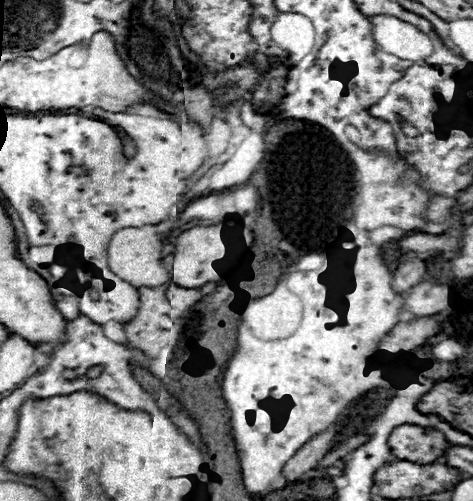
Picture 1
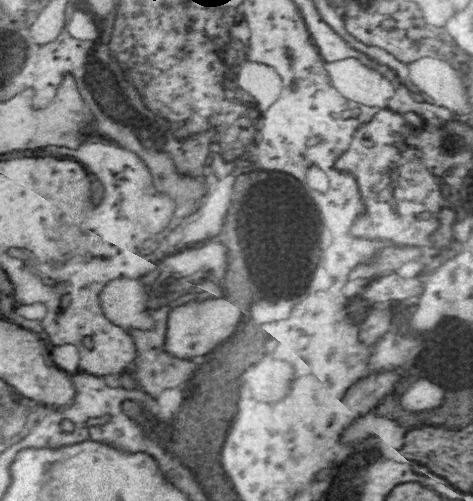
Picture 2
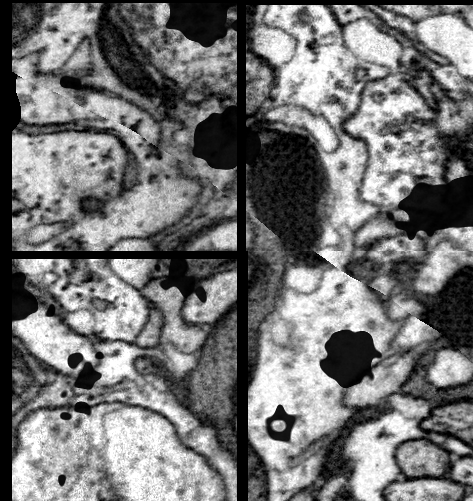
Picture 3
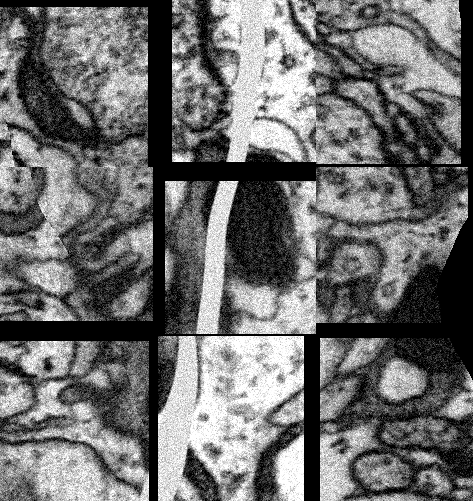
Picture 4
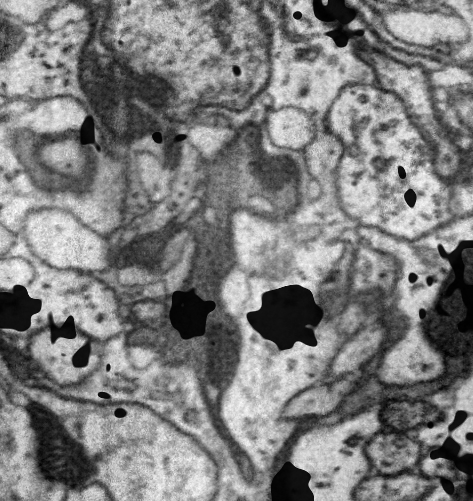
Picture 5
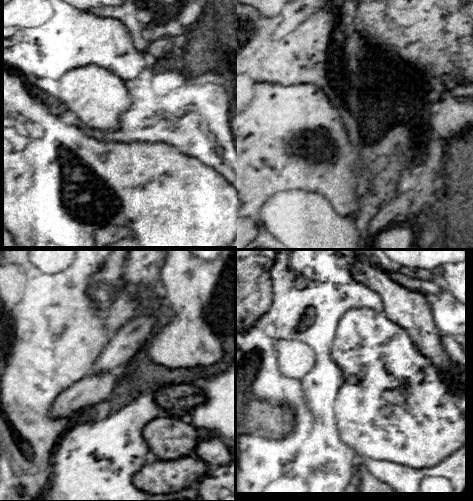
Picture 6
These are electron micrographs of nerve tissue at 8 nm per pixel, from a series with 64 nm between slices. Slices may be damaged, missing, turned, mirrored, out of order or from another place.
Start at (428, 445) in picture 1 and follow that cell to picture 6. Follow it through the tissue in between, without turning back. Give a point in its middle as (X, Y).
(170, 438)

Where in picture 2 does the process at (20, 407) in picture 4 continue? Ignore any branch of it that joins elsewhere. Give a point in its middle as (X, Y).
(22, 360)

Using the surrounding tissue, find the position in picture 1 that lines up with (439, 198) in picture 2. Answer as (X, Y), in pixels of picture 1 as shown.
(468, 154)

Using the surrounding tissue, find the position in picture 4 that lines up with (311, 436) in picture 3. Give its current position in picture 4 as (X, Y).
(254, 452)

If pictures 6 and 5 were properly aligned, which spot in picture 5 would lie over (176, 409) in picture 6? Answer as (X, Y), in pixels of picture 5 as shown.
(395, 425)

